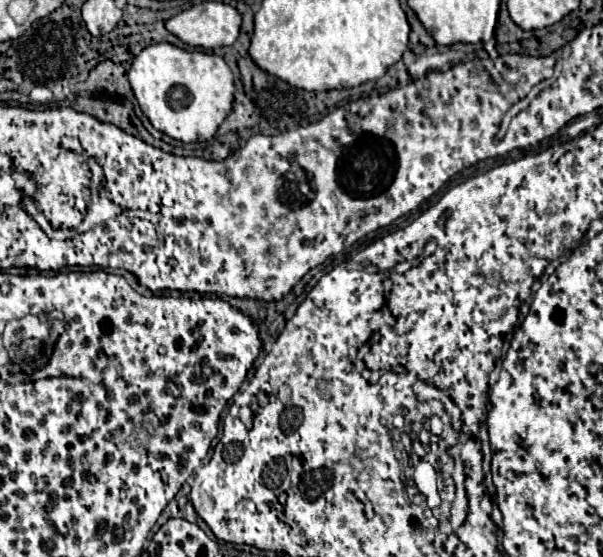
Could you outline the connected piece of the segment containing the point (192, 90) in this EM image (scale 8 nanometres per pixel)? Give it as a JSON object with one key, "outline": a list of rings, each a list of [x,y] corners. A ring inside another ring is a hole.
{"outline":[[[168,42],[146,46],[128,72],[134,96],[152,126],[182,142],[204,142],[214,136],[232,110],[234,78],[222,56],[188,52]]]}

